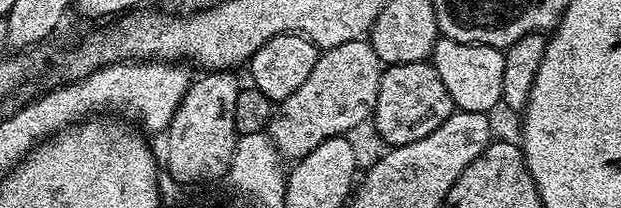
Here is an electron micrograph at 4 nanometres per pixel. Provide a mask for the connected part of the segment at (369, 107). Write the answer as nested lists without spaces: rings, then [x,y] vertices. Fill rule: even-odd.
[[[367,39],[322,50],[309,79],[305,79],[289,99],[274,106],[265,132],[280,158],[298,159],[309,155],[309,151],[321,147],[325,139],[350,134],[350,129],[357,128],[366,117],[368,120],[375,112],[384,68]]]

